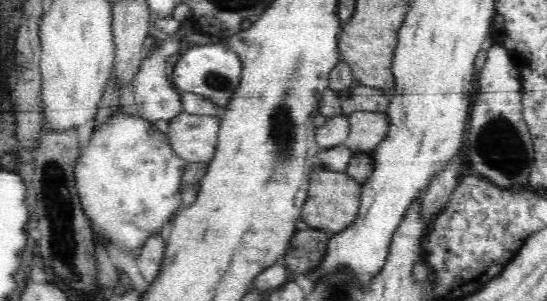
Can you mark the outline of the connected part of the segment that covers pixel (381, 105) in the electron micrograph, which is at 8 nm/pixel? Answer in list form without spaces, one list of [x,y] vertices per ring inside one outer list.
[[[359,85],[352,89],[351,96],[343,100],[340,110],[344,116],[359,111],[385,113],[390,99],[382,89]]]

